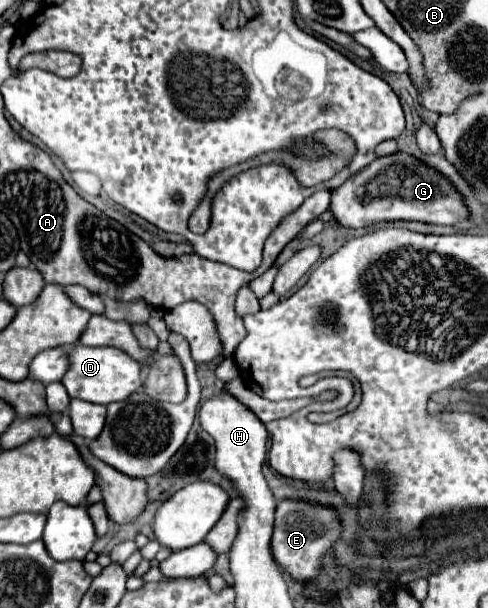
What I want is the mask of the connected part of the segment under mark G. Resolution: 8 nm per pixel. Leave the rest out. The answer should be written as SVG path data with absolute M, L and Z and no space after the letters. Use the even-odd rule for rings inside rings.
M392 153L374 159L362 171L354 173L340 189L332 191L330 209L344 227L368 227L378 221L424 221L440 225L456 225L470 219L464 195L434 167L422 163L410 153Z

